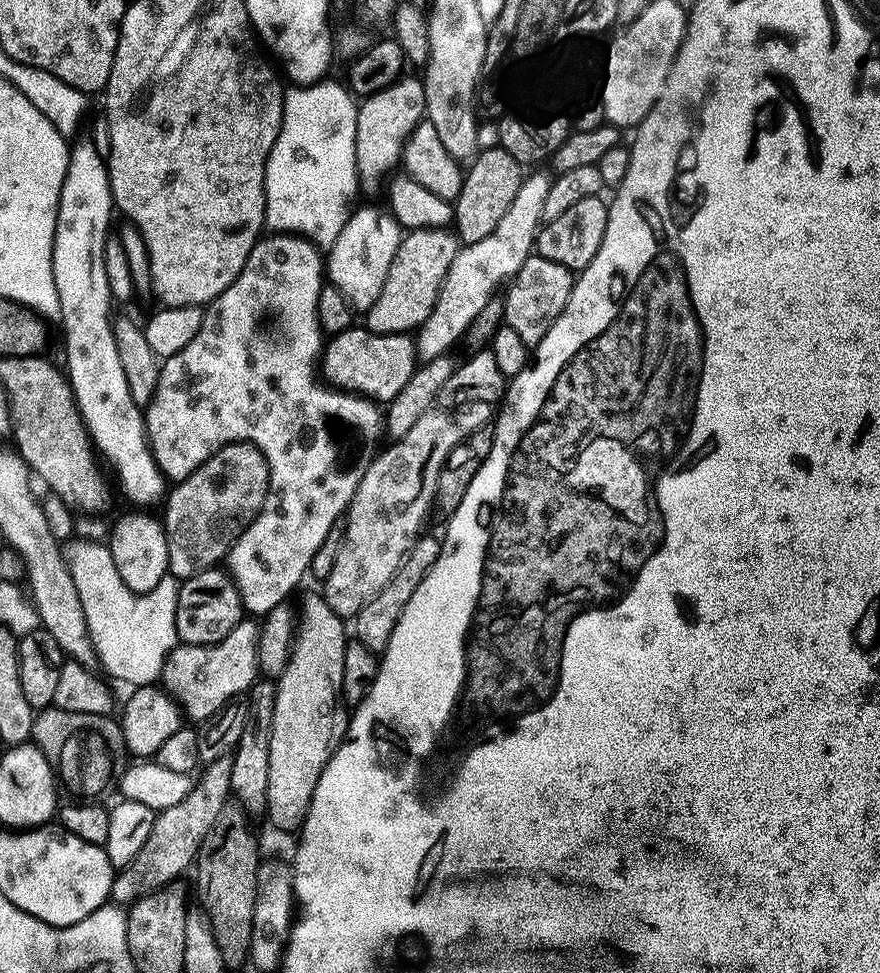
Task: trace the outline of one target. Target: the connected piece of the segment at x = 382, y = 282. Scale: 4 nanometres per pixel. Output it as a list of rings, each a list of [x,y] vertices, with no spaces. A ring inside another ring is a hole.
[[[357,207],[354,215],[346,222],[346,230],[338,234],[338,242],[334,242],[327,253],[331,287],[340,290],[360,314],[367,314],[374,302],[378,302],[378,294],[382,294],[382,286],[386,286],[390,266],[394,266],[394,258],[406,235],[395,216],[384,212],[376,208]]]

